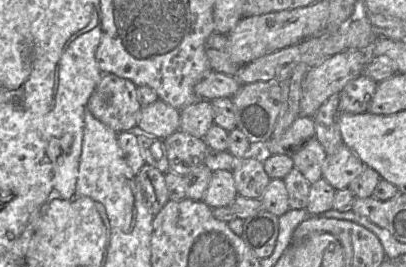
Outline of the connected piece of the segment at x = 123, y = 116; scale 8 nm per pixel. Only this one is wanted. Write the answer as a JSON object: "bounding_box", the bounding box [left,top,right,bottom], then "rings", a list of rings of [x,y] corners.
{"bounding_box":[88,73,141,133],"rings":[[[102,73],[88,103],[91,114],[116,133],[138,131],[141,104],[137,86],[130,80]]]}

